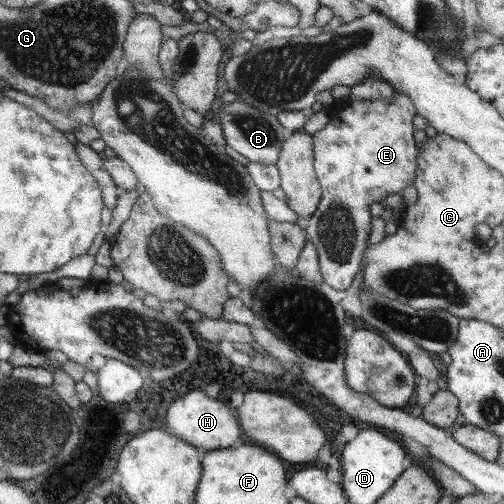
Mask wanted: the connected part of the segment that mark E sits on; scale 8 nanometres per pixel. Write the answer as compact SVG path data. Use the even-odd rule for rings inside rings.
M401 93L393 94L391 100L350 100L345 99L341 110L335 112L337 120L328 122L322 130L312 135L314 146L314 170L322 188L322 196L317 208L305 220L303 225L306 240L314 243L318 253L318 267L322 273L322 282L334 290L344 291L349 288L353 276L362 262L363 249L368 245L369 212L367 206L379 202L388 194L401 192L414 180L415 144L413 144L413 126L411 118L415 116L410 98Z

